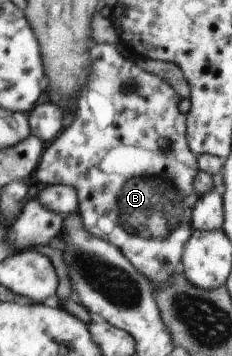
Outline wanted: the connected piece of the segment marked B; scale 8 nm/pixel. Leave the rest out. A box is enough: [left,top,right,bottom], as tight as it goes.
[34,44,198,284]

